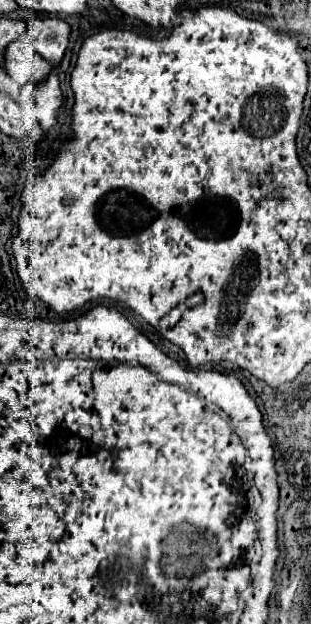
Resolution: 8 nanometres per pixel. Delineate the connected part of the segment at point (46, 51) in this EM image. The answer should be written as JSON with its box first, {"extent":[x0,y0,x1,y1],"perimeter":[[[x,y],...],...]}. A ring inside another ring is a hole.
{"extent":[27,17,71,67],"perimeter":[[[31,17],[27,23],[27,37],[33,49],[51,65],[57,67],[69,45],[71,27],[57,17]]]}

